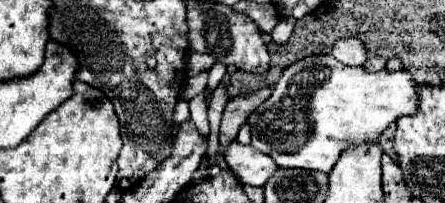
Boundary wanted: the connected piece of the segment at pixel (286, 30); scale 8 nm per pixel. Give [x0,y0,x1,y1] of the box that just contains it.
[271,17,296,45]

